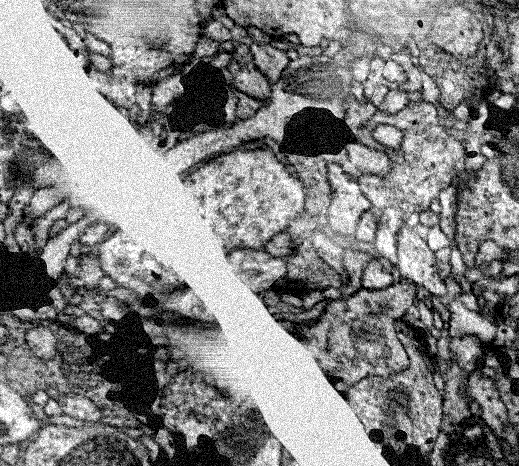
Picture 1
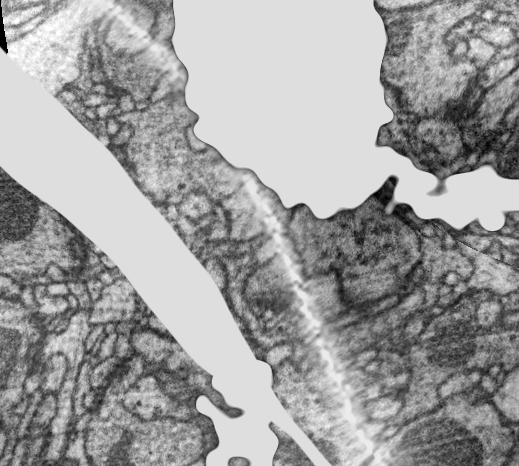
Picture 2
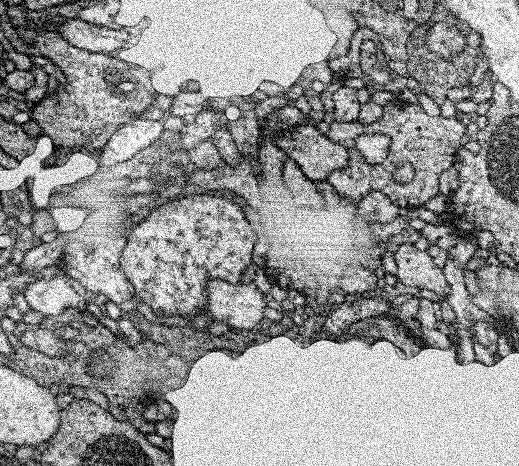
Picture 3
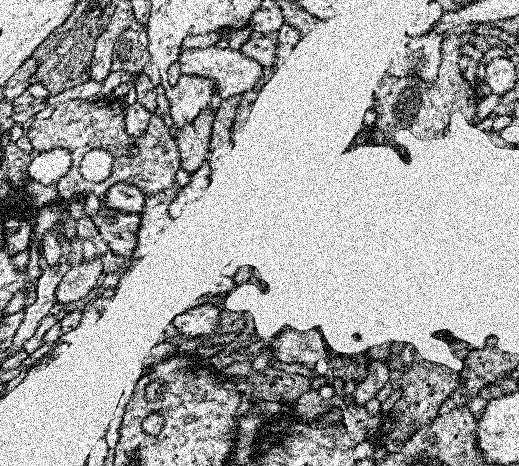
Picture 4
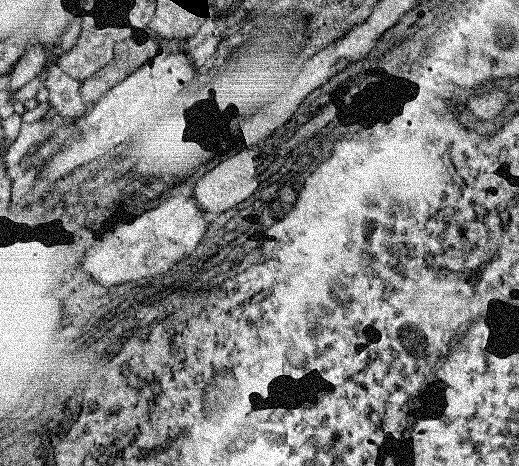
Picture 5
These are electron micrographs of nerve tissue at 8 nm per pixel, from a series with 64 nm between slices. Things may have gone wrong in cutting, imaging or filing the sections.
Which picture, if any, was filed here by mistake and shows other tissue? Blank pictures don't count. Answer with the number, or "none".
5

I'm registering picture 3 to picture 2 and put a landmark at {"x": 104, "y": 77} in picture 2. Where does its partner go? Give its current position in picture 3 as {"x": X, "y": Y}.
{"x": 469, "y": 81}

